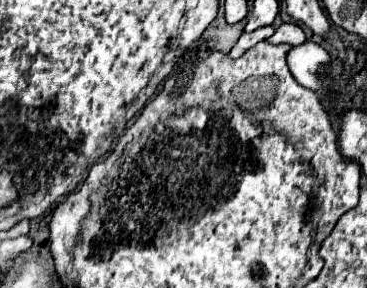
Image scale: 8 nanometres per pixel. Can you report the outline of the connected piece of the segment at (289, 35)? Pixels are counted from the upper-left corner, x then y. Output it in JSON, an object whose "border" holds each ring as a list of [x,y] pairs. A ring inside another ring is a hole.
{"border":[[[283,23],[279,29],[275,29],[275,33],[267,41],[273,45],[279,45],[279,39],[283,39],[283,43],[287,43],[291,47],[297,47],[307,41],[303,29],[299,25],[289,25],[289,23]]]}

